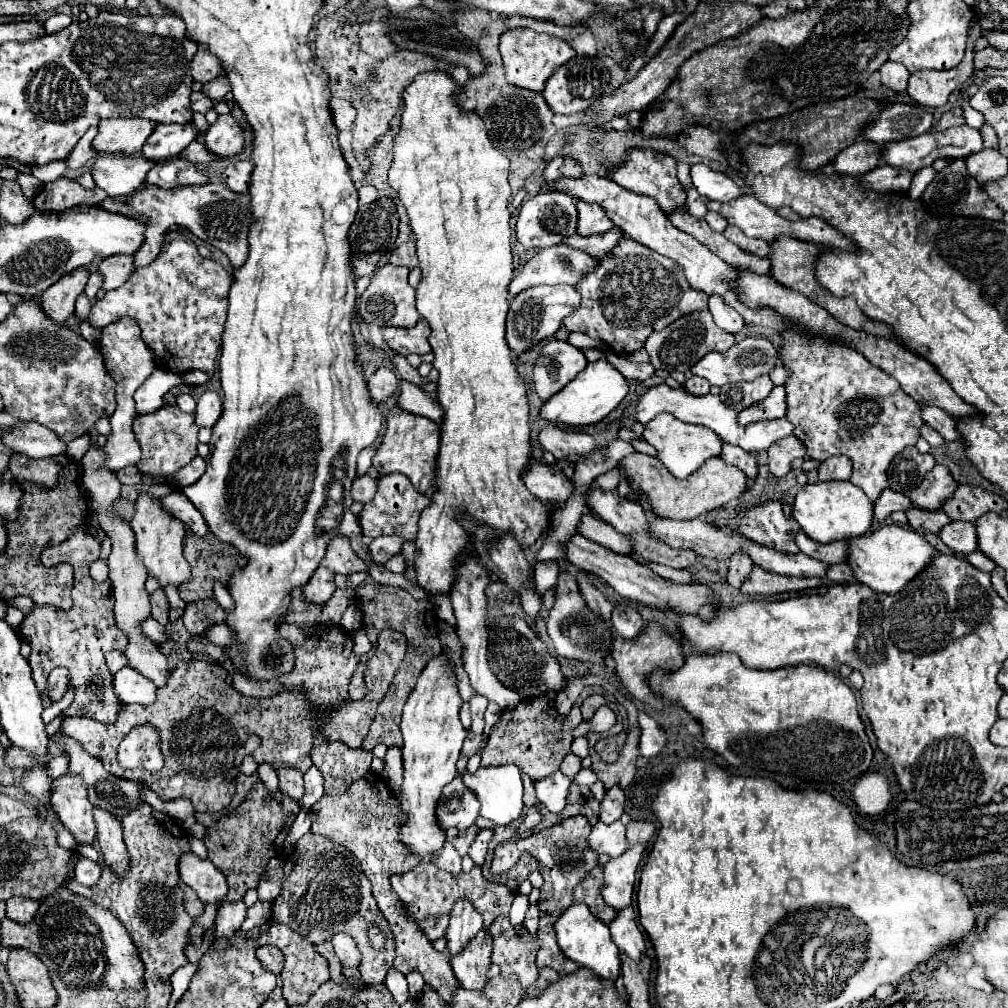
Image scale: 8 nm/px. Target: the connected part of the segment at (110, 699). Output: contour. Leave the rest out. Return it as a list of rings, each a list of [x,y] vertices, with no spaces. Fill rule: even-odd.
[[[76,530],[62,544],[44,548],[40,554],[40,562],[44,566],[70,564],[74,568],[74,590],[72,590],[74,604],[70,610],[58,610],[52,606],[34,606],[34,610],[24,618],[20,632],[30,640],[32,654],[28,664],[32,668],[36,688],[44,704],[50,704],[50,698],[46,696],[48,674],[54,668],[62,666],[70,670],[68,690],[74,690],[74,700],[66,710],[62,710],[62,716],[64,718],[86,716],[104,724],[114,724],[122,708],[122,702],[114,694],[112,684],[114,676],[106,666],[104,650],[126,650],[128,642],[114,622],[114,596],[110,582],[96,584],[90,578],[88,566],[92,564],[92,560],[98,560],[98,556],[100,556],[100,542],[94,540],[84,530]]]

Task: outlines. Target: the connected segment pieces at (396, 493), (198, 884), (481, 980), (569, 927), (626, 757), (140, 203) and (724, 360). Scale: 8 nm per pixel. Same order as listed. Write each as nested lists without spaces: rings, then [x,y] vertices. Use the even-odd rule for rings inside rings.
[[[398,472],[384,474],[384,476],[378,476],[378,492],[374,500],[364,504],[364,510],[360,512],[358,522],[360,522],[364,536],[370,536],[370,538],[396,534],[402,540],[416,540],[420,512],[428,508],[430,504],[432,504],[430,498],[420,494],[404,474],[398,474]]]
[[[194,852],[180,856],[178,874],[186,886],[198,892],[198,898],[202,902],[220,904],[226,896],[228,886],[224,874],[210,860],[198,858]]]
[[[482,932],[458,958],[450,958],[452,970],[456,974],[456,980],[466,990],[480,992],[486,984],[486,972],[490,968],[490,954],[492,954],[492,938],[490,934]]]
[[[572,904],[570,908],[564,910],[564,914],[556,920],[554,924],[556,930],[556,940],[560,950],[564,952],[566,958],[570,958],[572,962],[578,962],[580,966],[586,966],[590,970],[594,970],[600,978],[616,982],[616,978],[620,976],[620,952],[618,946],[612,942],[610,938],[610,930],[604,922],[600,922],[586,904]]]
[[[632,704],[632,714],[628,716],[628,726],[630,726],[630,734],[626,740],[626,746],[622,748],[622,756],[618,758],[618,762],[614,764],[606,764],[598,758],[596,752],[590,752],[592,756],[592,770],[596,772],[598,780],[606,786],[612,788],[614,784],[620,784],[622,788],[626,788],[636,774],[636,760],[638,760],[638,740],[640,740],[640,724],[638,724],[638,710]]]
[[[208,182],[202,186],[182,186],[174,190],[162,190],[156,186],[144,188],[128,200],[128,206],[144,216],[146,222],[146,242],[142,250],[134,254],[134,270],[148,266],[162,248],[164,234],[168,226],[186,226],[194,236],[208,242],[210,246],[222,250],[234,268],[240,268],[248,258],[248,230],[252,224],[252,208],[248,194],[236,194],[220,182]]]
[[[744,338],[736,342],[728,352],[710,352],[706,354],[690,372],[694,376],[706,378],[712,386],[724,386],[740,381],[750,381],[750,378],[756,378],[758,374],[768,374],[778,362],[778,352],[772,346],[768,338]]]

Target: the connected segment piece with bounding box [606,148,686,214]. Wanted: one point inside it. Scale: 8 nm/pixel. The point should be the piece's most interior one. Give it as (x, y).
(647, 172)

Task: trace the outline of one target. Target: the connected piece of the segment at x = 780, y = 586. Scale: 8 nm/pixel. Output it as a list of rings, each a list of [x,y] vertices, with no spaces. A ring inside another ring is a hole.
[[[758,566],[752,568],[750,578],[746,580],[746,586],[742,586],[742,594],[746,596],[772,596],[772,594],[784,594],[784,592],[800,592],[818,588],[820,578],[790,578],[780,574],[766,574],[766,570],[758,570]]]

